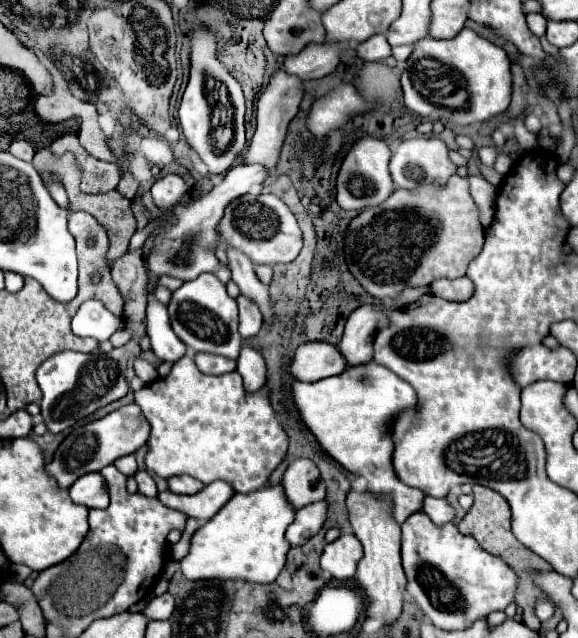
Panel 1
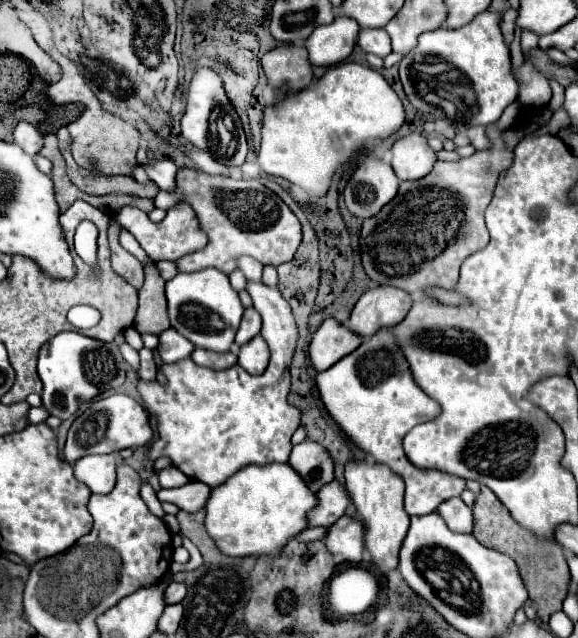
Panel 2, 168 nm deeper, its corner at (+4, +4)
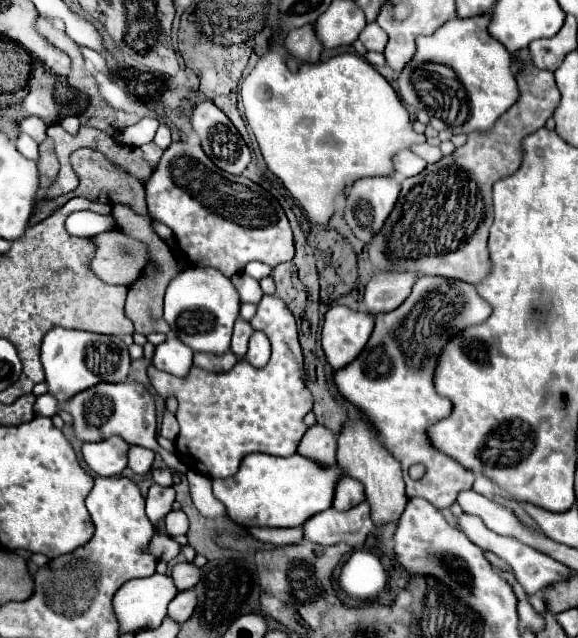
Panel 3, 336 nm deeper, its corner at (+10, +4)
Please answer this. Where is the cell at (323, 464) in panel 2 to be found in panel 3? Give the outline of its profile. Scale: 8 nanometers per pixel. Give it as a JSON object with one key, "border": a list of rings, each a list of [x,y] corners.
{"border":[[[313,425],[307,429],[307,433],[303,435],[297,453],[311,457],[315,461],[319,461],[321,465],[335,465],[335,453],[337,453],[337,435],[323,427],[323,425]]]}

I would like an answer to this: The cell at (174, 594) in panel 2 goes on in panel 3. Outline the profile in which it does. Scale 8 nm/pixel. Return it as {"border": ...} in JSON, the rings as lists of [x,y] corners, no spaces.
{"border":[[[177,563],[171,571],[171,577],[175,579],[179,591],[191,589],[199,581],[199,567],[193,565],[193,563]]]}

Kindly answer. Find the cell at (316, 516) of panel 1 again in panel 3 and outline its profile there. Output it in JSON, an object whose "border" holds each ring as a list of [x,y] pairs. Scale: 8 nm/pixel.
{"border":[[[343,477],[337,485],[333,507],[339,511],[347,511],[349,507],[353,507],[361,501],[365,501],[365,487],[353,477]]]}

